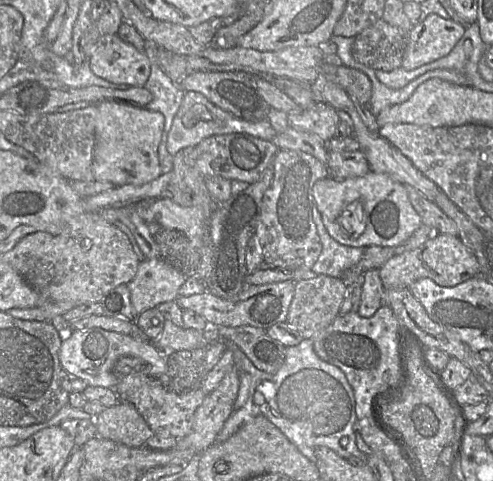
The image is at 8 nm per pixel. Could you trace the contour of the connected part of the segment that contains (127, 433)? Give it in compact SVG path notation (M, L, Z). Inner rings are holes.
M118 401L93 417L97 437L128 447L146 446L147 441L154 436L142 415L128 402Z

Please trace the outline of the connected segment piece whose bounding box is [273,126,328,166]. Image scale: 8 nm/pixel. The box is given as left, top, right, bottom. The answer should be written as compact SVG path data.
M289 126L285 132L277 134L273 142L279 149L308 153L327 166L328 150L326 142L323 142L315 134L300 131Z

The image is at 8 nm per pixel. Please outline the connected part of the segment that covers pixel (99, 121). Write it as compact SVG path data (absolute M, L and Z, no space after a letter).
M114 101L99 102L97 110L92 161L94 179L111 182L115 187L142 185L157 179L162 174L158 147L165 125L164 115L145 107Z

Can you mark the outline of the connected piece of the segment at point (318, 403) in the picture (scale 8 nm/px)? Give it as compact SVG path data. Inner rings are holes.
M303 339L296 346L286 347L285 362L275 374L259 370L237 345L225 343L226 349L233 352L234 366L240 373L250 374L251 384L245 405L234 410L226 420L215 443L228 440L248 421L263 415L313 463L316 462L315 448L319 446L328 447L344 459L350 456L368 459L368 455L356 445L353 426L358 419L353 389L340 368L318 357L312 339ZM257 392L265 397L265 402L261 405L254 402Z

